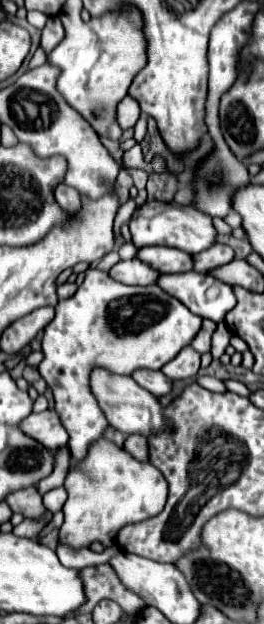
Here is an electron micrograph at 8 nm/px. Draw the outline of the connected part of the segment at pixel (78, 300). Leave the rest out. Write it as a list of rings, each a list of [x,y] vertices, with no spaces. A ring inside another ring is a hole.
[[[89,267],[85,271],[85,281],[77,289],[77,293],[69,299],[63,299],[55,307],[55,319],[45,327],[43,335],[43,353],[45,359],[39,365],[41,377],[47,381],[55,395],[55,411],[59,419],[63,421],[63,427],[69,433],[69,451],[73,457],[73,463],[81,461],[87,455],[87,447],[91,441],[97,441],[103,437],[105,427],[109,425],[107,419],[103,417],[103,411],[99,409],[91,389],[89,389],[89,375],[93,367],[107,367],[113,373],[119,375],[131,375],[139,367],[147,369],[161,369],[179,349],[187,347],[195,335],[201,329],[201,317],[191,313],[181,301],[159,289],[157,285],[123,285],[115,279],[111,279],[105,271]]]

